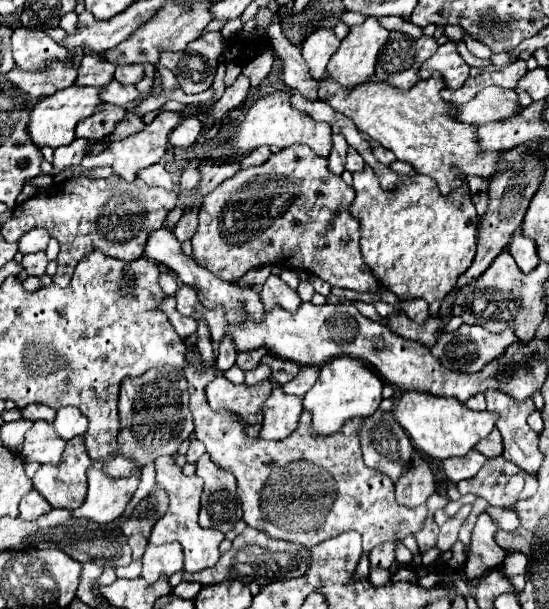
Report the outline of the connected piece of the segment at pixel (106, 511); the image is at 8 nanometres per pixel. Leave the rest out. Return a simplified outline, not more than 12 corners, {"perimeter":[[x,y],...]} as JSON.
{"perimeter":[[103,460],[87,470],[87,498],[73,516],[109,524],[137,490],[131,478],[111,480]]}

